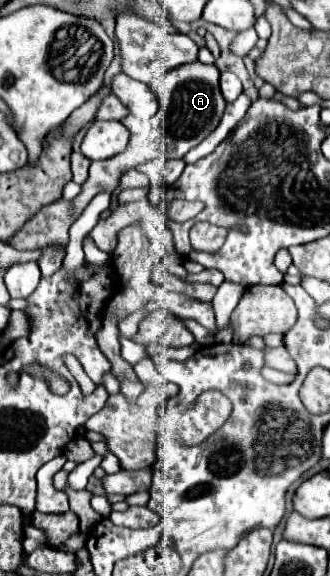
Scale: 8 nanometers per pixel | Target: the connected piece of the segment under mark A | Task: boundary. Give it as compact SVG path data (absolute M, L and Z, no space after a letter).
M203 62L183 64L179 68L173 68L171 72L165 72L161 78L153 80L149 86L159 98L159 112L151 116L149 120L141 120L143 130L137 134L131 134L127 149L119 156L91 162L89 178L83 184L81 194L73 200L75 214L81 214L83 208L91 202L91 198L97 192L103 192L103 190L113 192L119 184L121 174L125 174L131 168L137 168L145 160L150 160L152 157L158 158L162 150L166 158L183 158L191 148L203 142L217 128L227 108L227 100L223 98L219 90L219 70L215 64L211 66Z

